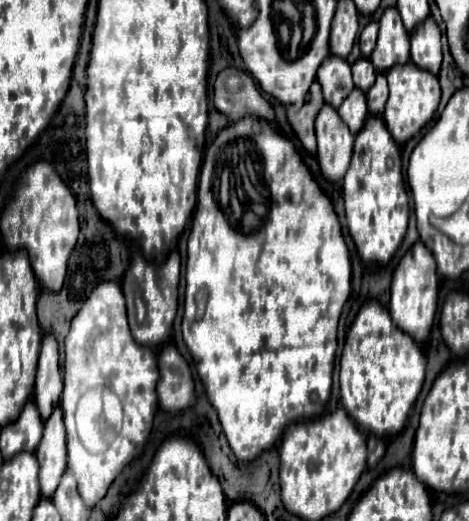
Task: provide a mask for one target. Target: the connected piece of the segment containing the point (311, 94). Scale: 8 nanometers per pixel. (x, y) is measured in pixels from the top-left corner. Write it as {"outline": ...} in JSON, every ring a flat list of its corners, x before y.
{"outline":[[314,81,310,91,308,91,308,99,304,103,304,107,298,111,296,117,292,117,294,121,288,121,296,133,296,137,300,139,302,147,308,153,316,153,316,135,314,135,314,119,320,111,320,107,324,105,324,97,322,97,322,89,320,83]]}

